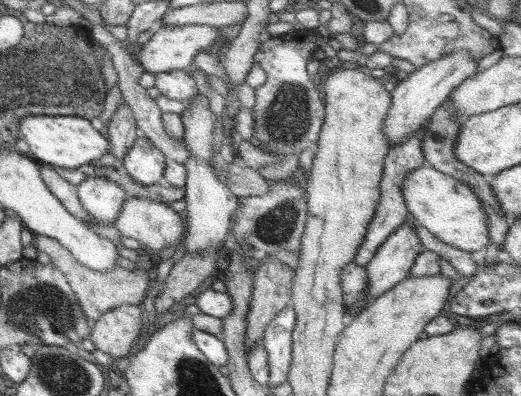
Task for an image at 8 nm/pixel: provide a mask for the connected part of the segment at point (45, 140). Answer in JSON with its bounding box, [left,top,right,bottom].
[17,115,111,170]

